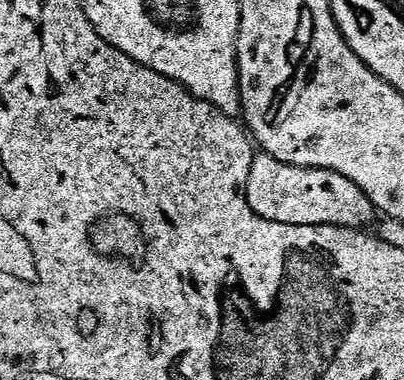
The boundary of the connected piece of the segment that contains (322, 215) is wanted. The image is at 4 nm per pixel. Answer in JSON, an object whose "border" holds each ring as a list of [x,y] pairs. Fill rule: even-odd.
{"border":[[[257,155],[250,167],[248,202],[262,219],[287,225],[337,225],[363,230],[378,217],[371,199],[350,179],[329,169],[303,169],[267,155]]]}

